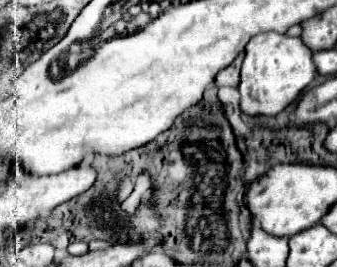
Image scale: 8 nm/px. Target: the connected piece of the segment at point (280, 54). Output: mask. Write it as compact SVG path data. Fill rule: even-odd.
M262 32L254 36L246 46L246 56L242 62L242 82L240 82L240 110L256 116L274 116L282 112L298 94L314 80L316 66L312 62L312 50L302 42L302 38L292 38L280 32Z

